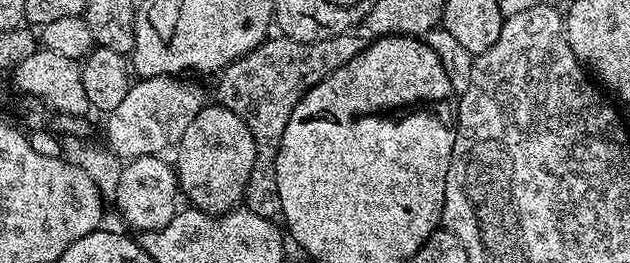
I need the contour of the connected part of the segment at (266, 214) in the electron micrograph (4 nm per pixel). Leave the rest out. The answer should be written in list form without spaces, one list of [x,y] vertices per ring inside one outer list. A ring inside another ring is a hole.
[[[349,32],[317,42],[299,42],[293,38],[272,36],[256,50],[243,54],[219,71],[215,101],[242,119],[250,128],[254,140],[254,168],[250,168],[250,180],[246,184],[243,201],[243,205],[254,212],[254,216],[273,220],[281,217],[282,196],[278,196],[276,161],[278,148],[282,144],[282,132],[286,132],[290,115],[294,108],[298,108],[302,96],[310,92],[310,88],[326,80],[326,76],[338,72],[342,64],[350,64],[358,52],[370,45],[369,39],[361,34]]]

